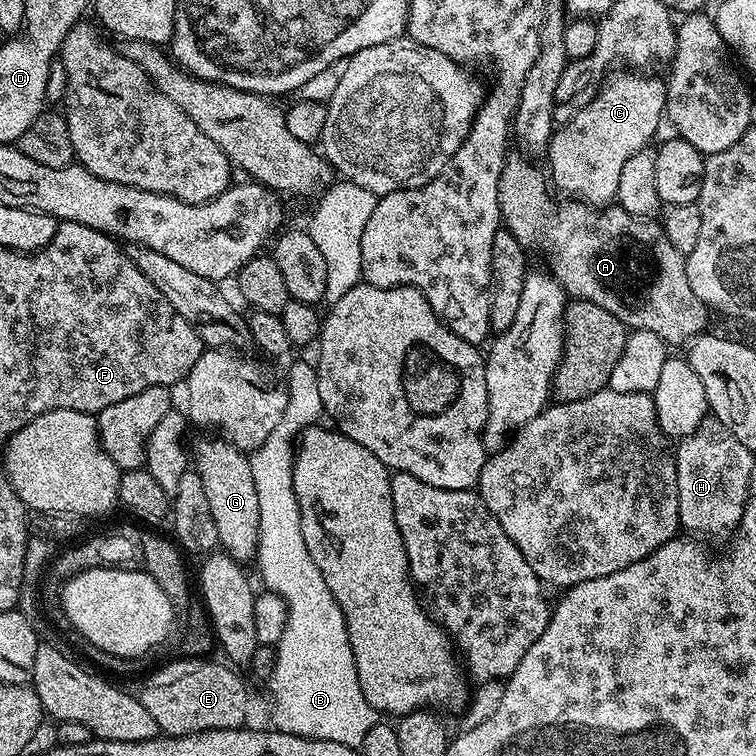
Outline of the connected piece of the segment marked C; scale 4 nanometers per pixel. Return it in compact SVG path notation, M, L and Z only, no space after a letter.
M620 70L612 75L601 83L600 90L590 102L590 106L578 110L578 114L574 114L570 122L559 125L553 131L552 140L546 149L551 187L557 193L560 191L564 192L560 194L571 194L593 206L608 206L615 201L618 178L622 174L622 165L626 158L653 143L652 135L659 130L660 120L662 124L666 116L668 85L661 77L659 80L656 76L648 76L652 74L641 74L636 70Z

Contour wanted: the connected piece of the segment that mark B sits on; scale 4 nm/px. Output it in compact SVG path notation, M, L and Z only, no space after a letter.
M299 358L293 360L293 364L288 368L288 401L286 410L282 410L282 422L274 426L270 438L266 438L266 442L262 442L262 446L258 446L250 456L250 470L254 470L254 482L258 486L260 527L254 564L255 567L260 567L260 576L264 579L263 587L281 596L288 607L286 630L274 645L274 674L266 682L266 688L272 691L271 727L278 732L305 736L308 740L329 740L356 748L362 742L362 738L366 738L370 726L378 723L378 714L362 694L342 610L334 594L330 594L330 586L326 586L318 566L314 566L314 558L310 558L310 550L306 550L306 542L302 538L302 522L294 494L294 445L299 441L301 432L313 427L319 421L316 419L319 416L323 417L325 411L322 406L322 394L318 394L318 374L315 367Z

